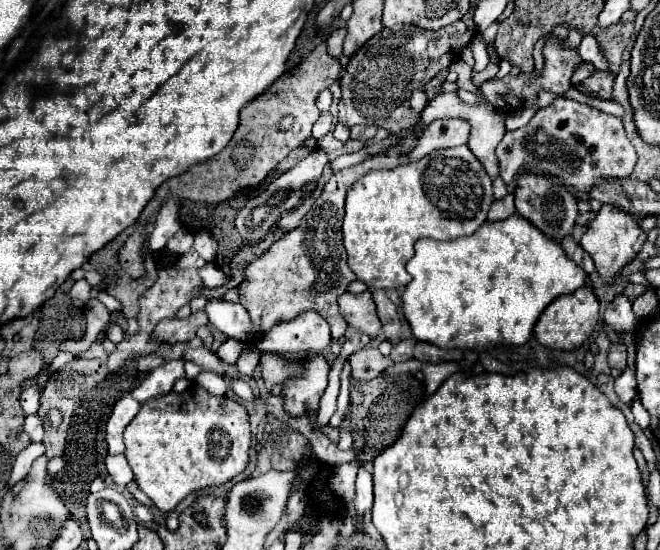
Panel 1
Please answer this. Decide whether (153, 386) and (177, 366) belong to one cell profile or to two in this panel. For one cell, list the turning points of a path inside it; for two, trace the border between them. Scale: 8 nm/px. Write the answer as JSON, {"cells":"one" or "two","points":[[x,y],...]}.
{"cells":"one","points":[[153,384]]}

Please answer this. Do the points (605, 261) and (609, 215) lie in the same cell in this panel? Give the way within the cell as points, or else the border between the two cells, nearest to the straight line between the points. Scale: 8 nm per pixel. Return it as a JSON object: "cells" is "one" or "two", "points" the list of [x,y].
{"cells":"one","points":[[605,238]]}

